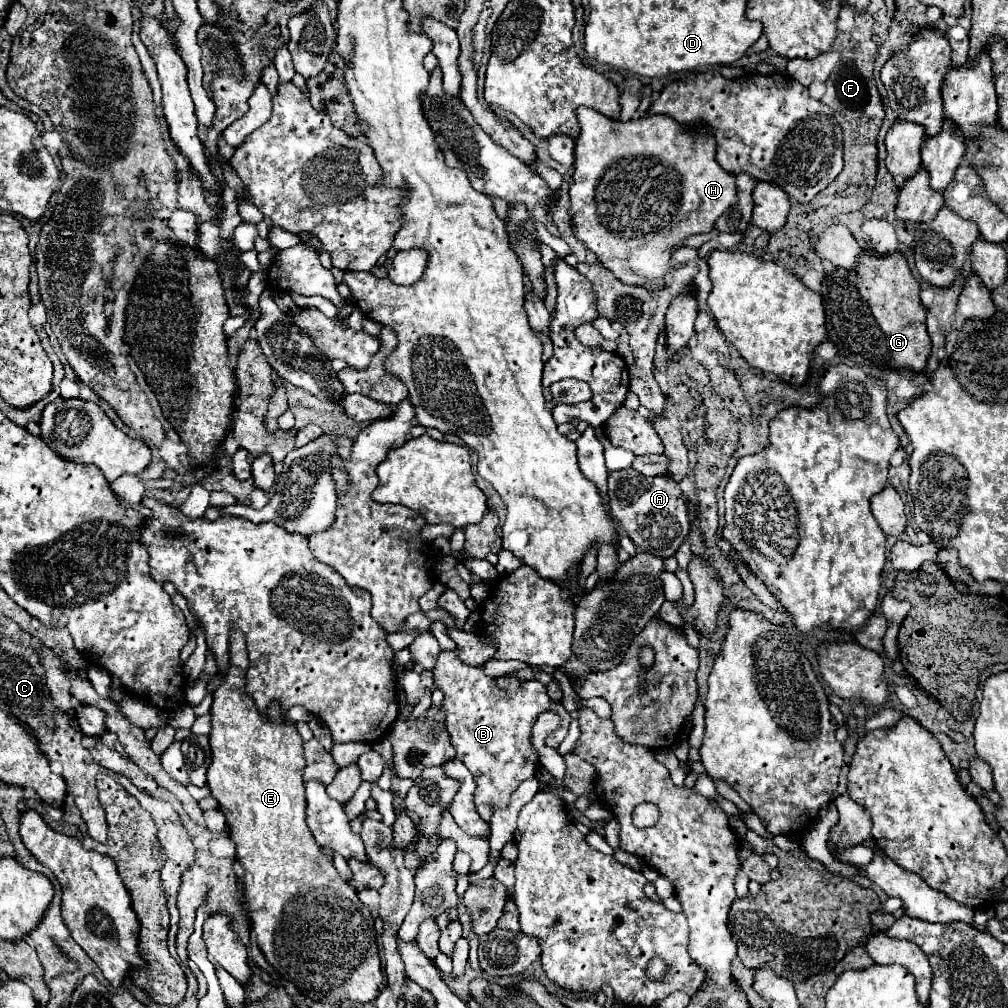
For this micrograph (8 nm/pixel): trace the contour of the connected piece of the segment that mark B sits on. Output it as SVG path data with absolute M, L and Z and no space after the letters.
M458 650L454 652L440 652L436 668L432 670L434 674L434 684L444 692L444 710L446 710L446 730L450 734L450 742L456 750L456 758L464 762L464 766L472 772L478 788L474 794L476 810L482 816L482 820L490 822L490 816L496 808L506 808L510 802L512 792L522 780L534 778L536 776L536 766L538 766L538 756L534 754L534 748L530 746L530 730L536 722L536 718L544 710L552 710L554 714L560 716L560 728L550 732L546 736L546 746L558 748L558 744L566 738L568 734L568 724L570 724L570 714L562 704L556 704L548 698L546 686L536 682L536 680L518 680L514 676L498 676L490 678L484 674L484 668L472 668L464 664L458 658Z

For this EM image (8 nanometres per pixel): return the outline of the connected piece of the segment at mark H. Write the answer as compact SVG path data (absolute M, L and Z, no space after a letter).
M576 108L580 136L576 138L576 162L570 182L572 232L582 240L618 280L632 286L658 288L670 270L670 254L690 234L704 234L736 202L734 176L716 162L716 144L704 128L686 128L670 116L652 114L638 120L610 120L600 112Z

